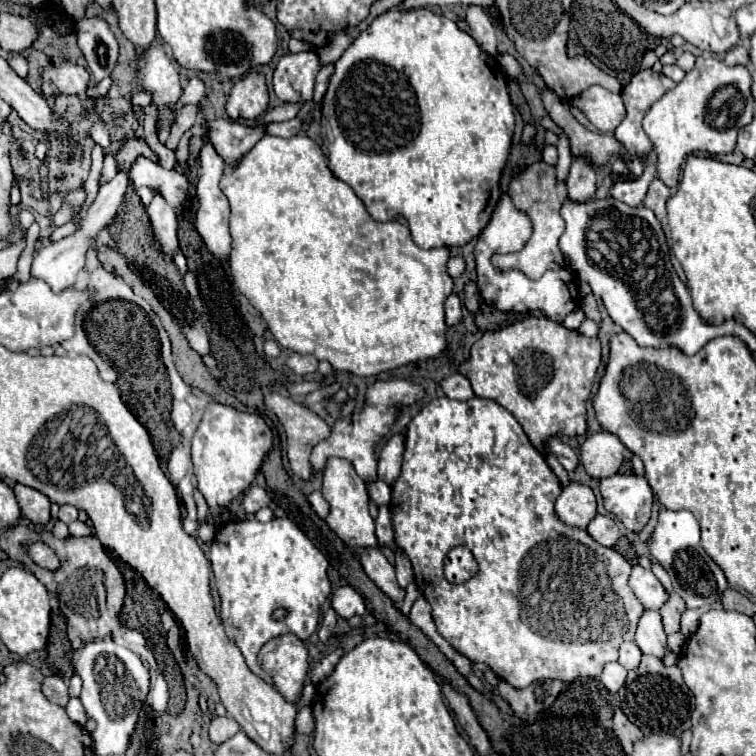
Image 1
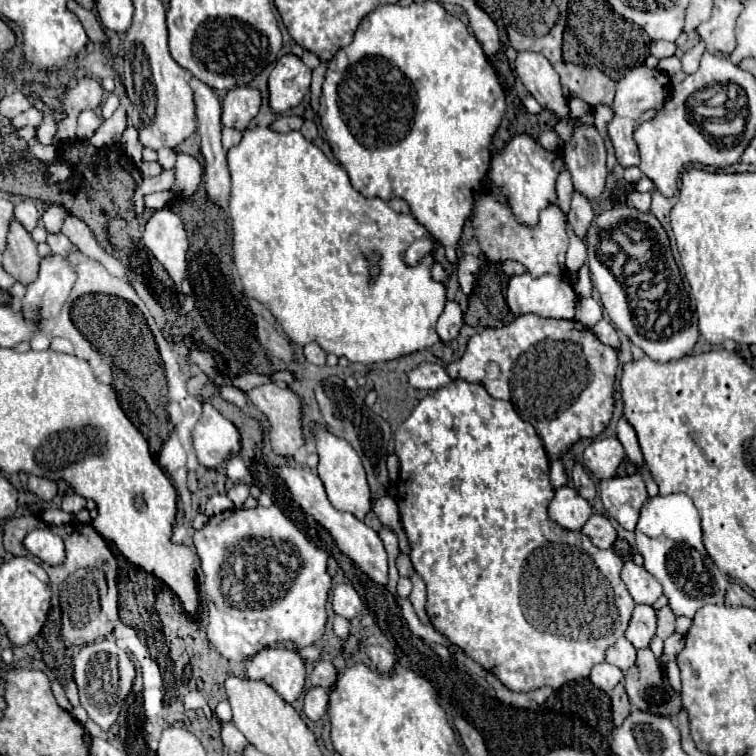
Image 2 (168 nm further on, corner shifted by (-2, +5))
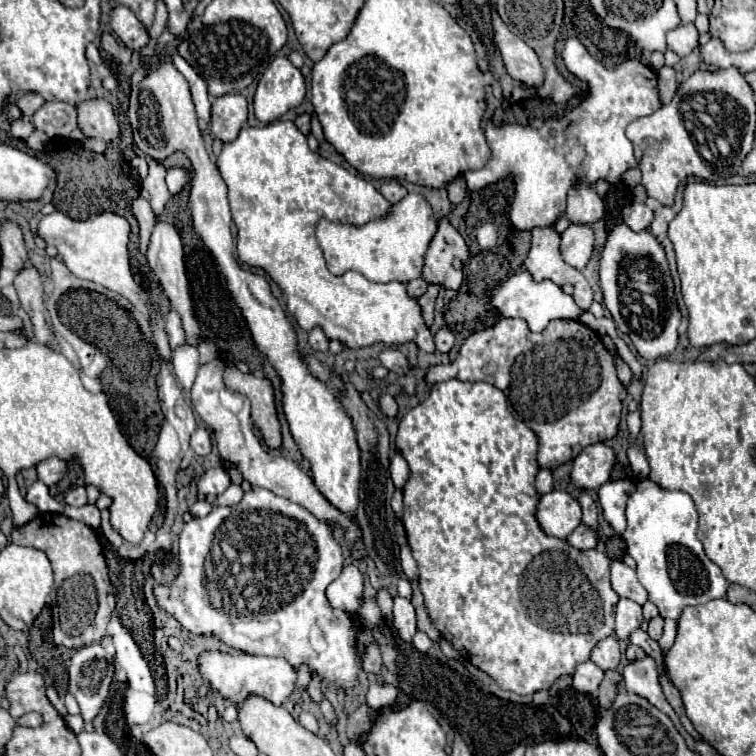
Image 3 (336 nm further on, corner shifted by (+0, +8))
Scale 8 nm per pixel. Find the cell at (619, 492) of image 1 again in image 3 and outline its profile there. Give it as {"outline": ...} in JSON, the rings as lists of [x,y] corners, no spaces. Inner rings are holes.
{"outline":[[[614,480],[614,482],[606,482],[600,486],[598,490],[598,500],[604,512],[604,518],[608,520],[608,524],[622,534],[626,530],[626,500],[628,496],[636,490],[634,482],[630,480]]]}

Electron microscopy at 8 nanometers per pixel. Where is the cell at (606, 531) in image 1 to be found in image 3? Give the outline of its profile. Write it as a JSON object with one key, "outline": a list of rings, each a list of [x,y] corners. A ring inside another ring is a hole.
{"outline":[[[580,524],[568,538],[566,538],[574,548],[580,548],[580,550],[588,550],[588,548],[596,548],[600,544],[600,536],[594,528],[586,526],[586,524]]]}

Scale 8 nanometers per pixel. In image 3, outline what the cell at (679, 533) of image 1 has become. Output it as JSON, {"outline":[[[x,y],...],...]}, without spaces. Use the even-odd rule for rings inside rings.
{"outline":[[[640,480],[628,500],[626,518],[628,528],[622,538],[628,554],[636,560],[640,582],[648,590],[650,602],[658,606],[662,618],[678,620],[686,606],[706,604],[726,596],[726,578],[704,554],[702,542],[696,538],[698,512],[690,494],[658,488],[652,480]]]}

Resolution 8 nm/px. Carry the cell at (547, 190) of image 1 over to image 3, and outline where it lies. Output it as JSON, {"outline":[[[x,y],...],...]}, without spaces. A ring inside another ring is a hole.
{"outline":[[[554,226],[548,228],[534,228],[530,252],[524,260],[526,270],[532,274],[536,282],[552,280],[558,286],[572,284],[574,287],[573,298],[582,310],[590,308],[592,290],[580,270],[568,266],[560,254],[560,234]]]}

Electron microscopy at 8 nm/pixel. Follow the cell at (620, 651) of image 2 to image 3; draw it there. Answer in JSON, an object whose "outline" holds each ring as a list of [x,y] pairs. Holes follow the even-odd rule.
{"outline":[[[608,636],[606,640],[598,642],[592,652],[592,662],[602,670],[616,670],[622,660],[622,646],[616,636]]]}

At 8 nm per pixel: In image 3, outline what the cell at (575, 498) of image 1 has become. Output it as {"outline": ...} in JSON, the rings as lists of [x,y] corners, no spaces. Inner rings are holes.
{"outline":[[[552,490],[540,498],[536,516],[546,534],[566,538],[582,522],[582,508],[568,492]]]}

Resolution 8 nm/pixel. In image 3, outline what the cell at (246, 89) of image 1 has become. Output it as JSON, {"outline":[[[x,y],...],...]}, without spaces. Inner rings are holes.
{"outline":[[[224,94],[212,104],[212,132],[222,142],[238,138],[242,124],[248,118],[248,102],[242,94]]]}

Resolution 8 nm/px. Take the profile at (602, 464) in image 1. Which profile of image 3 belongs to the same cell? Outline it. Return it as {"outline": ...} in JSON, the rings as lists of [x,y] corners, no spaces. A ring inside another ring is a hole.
{"outline":[[[604,442],[586,446],[576,458],[572,468],[572,482],[580,490],[598,490],[610,480],[610,470],[614,466],[614,450]]]}

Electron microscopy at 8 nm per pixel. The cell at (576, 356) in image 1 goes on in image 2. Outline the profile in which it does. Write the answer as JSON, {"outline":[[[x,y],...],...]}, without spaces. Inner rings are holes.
{"outline":[[[538,315],[516,317],[512,323],[498,329],[480,329],[476,335],[470,337],[464,355],[446,367],[452,379],[478,383],[486,387],[486,391],[492,397],[504,399],[504,401],[508,399],[510,403],[514,403],[516,413],[526,423],[530,423],[540,435],[540,439],[544,441],[544,449],[550,459],[560,459],[580,439],[598,437],[606,429],[614,413],[616,369],[618,369],[616,351],[600,343],[600,339],[588,327],[584,327],[578,321],[542,319]],[[490,361],[496,361],[502,369],[502,375],[496,381],[488,381],[484,377],[486,363]]]}

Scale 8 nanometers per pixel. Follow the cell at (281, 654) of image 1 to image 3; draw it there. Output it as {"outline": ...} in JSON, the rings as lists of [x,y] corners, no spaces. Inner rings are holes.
{"outline":[[[204,652],[200,658],[200,674],[224,696],[230,698],[234,704],[240,704],[246,696],[258,694],[268,698],[274,704],[284,704],[296,688],[296,670],[284,658],[272,656],[232,656],[224,652]]]}

